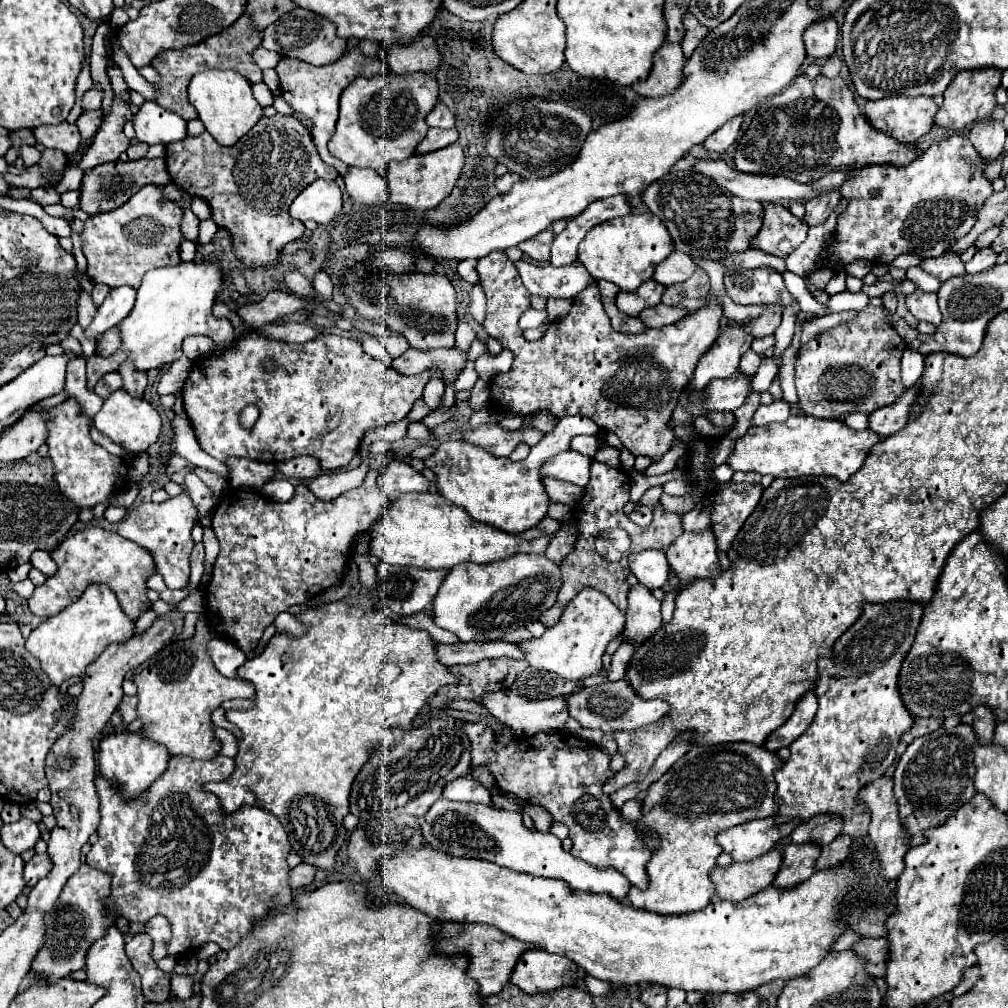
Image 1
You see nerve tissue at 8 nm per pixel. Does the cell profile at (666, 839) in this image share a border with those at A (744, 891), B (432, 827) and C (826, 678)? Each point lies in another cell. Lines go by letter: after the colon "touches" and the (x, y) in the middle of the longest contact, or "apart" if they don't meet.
A: touches (710, 879)
B: touches (627, 893)
C: touches (775, 789)

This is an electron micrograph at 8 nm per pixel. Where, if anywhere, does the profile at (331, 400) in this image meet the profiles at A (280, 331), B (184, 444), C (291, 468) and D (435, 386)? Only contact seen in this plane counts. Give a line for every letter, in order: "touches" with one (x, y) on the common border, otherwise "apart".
A: touches (286, 340)
B: touches (199, 445)
C: touches (301, 455)
D: touches (426, 383)

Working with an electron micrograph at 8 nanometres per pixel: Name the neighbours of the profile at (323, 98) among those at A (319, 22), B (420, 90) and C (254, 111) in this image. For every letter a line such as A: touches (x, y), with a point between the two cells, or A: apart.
A: touches (311, 63)
B: touches (338, 114)
C: apart

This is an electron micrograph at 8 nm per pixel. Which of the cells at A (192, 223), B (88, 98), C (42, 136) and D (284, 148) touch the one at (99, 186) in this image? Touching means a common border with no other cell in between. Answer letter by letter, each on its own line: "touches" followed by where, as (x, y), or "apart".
A: apart
B: apart
C: apart
D: touches (167, 169)

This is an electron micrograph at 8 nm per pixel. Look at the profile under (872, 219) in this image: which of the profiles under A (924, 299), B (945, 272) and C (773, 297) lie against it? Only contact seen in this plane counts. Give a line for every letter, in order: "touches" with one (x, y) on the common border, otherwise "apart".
A: apart
B: touches (937, 255)
C: apart

